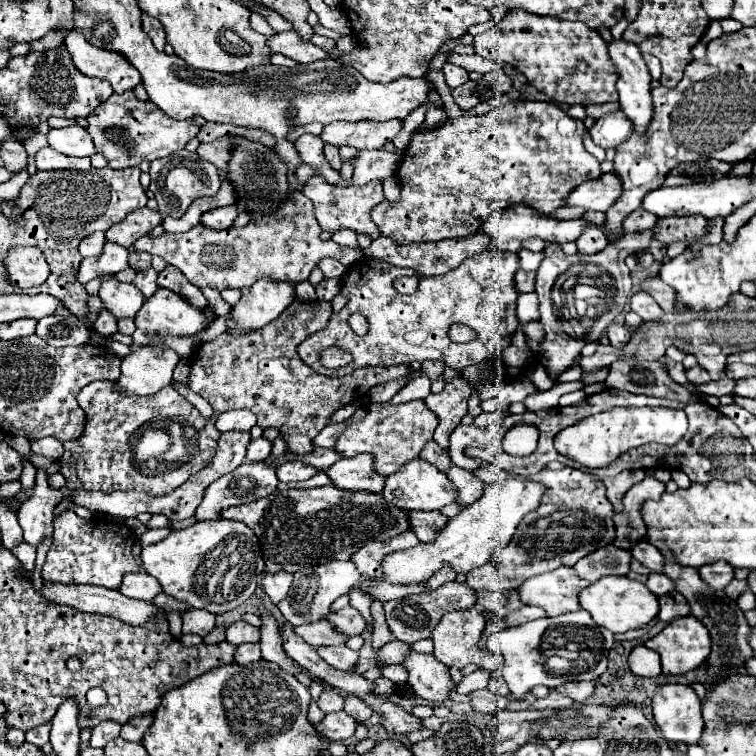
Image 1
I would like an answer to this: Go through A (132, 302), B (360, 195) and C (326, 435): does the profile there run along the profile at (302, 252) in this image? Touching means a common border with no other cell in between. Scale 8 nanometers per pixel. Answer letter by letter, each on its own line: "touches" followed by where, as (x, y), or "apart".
A: apart
B: touches (313, 209)
C: apart

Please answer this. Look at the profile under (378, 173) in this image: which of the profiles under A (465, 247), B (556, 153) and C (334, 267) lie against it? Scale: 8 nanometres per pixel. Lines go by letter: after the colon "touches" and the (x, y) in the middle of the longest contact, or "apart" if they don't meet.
A: apart
B: touches (398, 164)
C: apart

